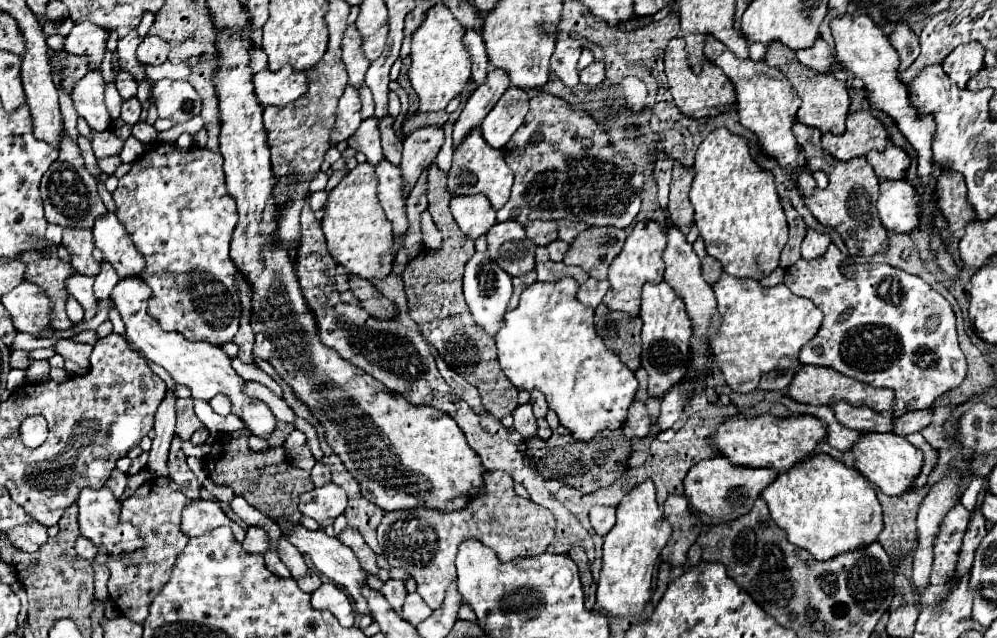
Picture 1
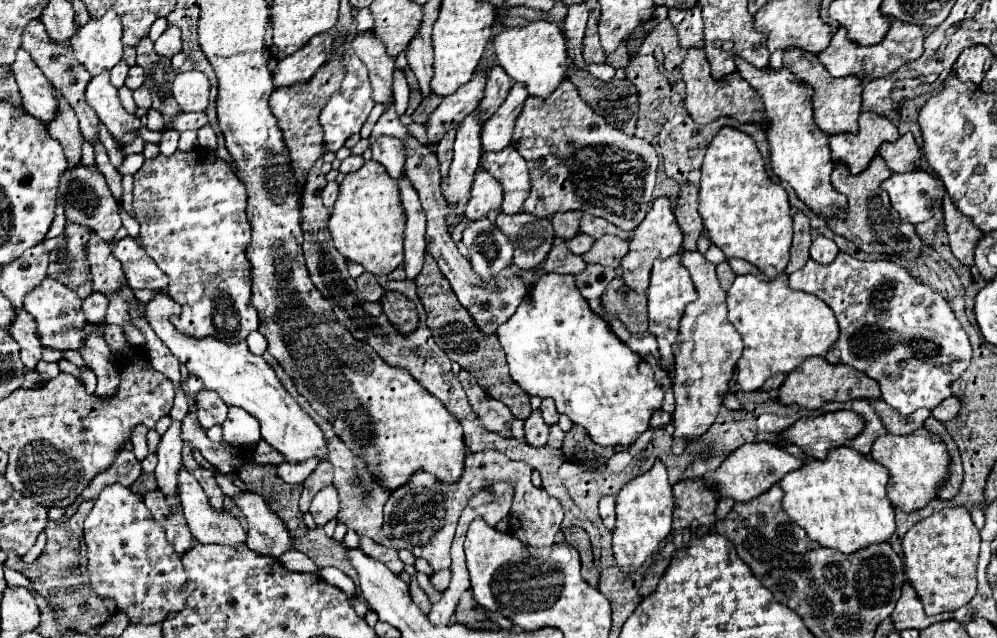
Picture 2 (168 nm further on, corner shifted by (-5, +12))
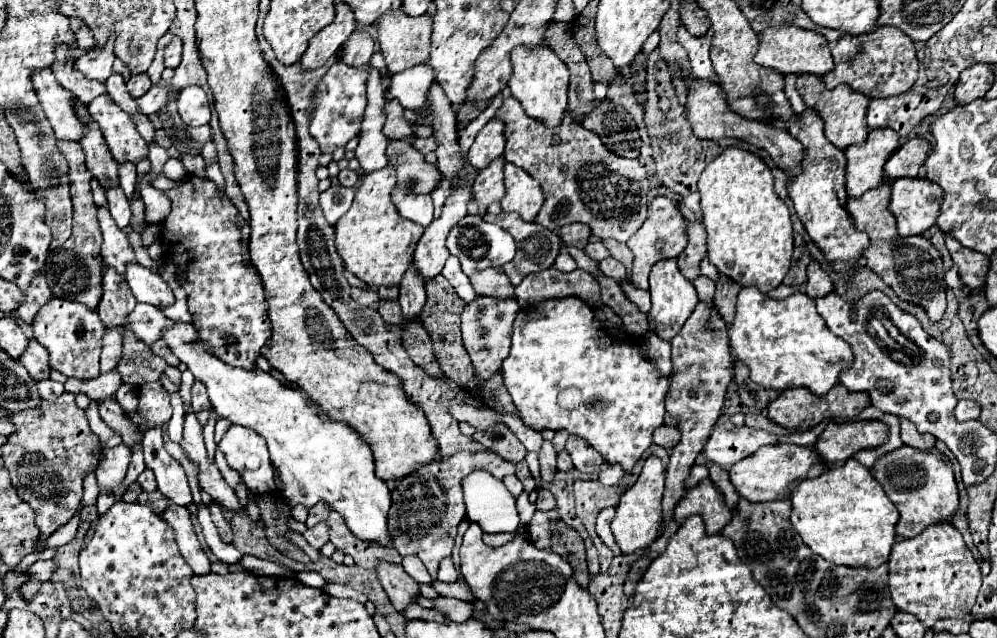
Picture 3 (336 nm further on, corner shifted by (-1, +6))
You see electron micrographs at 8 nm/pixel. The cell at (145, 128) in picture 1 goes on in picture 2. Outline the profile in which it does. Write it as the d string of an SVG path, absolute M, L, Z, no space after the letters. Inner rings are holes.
M108 71L94 75L86 87L86 103L96 111L98 119L108 127L114 139L120 143L130 143L141 126L136 115L126 113L118 101L118 89L110 83Z

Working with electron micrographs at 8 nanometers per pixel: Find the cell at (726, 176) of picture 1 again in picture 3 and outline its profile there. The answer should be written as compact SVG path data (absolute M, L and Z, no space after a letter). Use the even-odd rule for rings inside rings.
M726 149L720 157L716 157L704 169L698 191L702 195L702 213L704 213L704 227L708 233L708 259L718 269L718 273L730 277L732 281L740 283L742 287L758 287L762 293L776 289L784 275L790 269L792 249L794 249L794 233L788 207L784 201L774 193L774 175L766 167L766 163L750 151L744 149Z

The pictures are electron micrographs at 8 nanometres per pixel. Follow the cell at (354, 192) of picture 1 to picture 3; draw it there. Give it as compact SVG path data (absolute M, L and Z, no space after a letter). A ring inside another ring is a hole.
M386 165L378 171L372 171L368 177L360 181L352 207L334 227L336 249L346 263L346 269L366 285L376 285L376 287L400 285L406 269L412 263L416 243L424 233L422 225L402 219L400 213L396 211L390 199L394 185L396 185L394 167Z

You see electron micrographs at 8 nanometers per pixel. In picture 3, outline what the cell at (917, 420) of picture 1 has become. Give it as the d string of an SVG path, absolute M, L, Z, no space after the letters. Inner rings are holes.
M958 401L956 405L956 419L968 421L968 419L978 419L980 415L980 405L976 401Z

